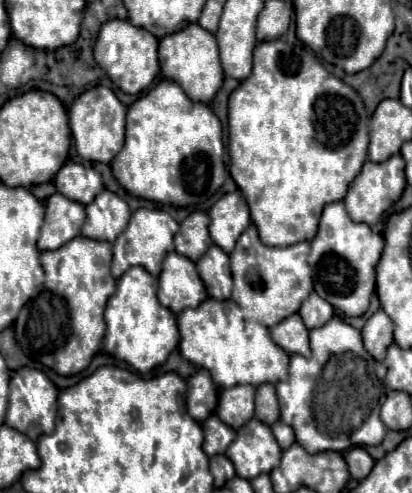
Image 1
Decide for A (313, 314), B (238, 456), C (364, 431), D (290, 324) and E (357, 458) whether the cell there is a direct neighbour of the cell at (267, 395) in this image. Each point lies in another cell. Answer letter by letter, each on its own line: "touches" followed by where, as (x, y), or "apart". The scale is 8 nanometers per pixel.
A: apart
B: touches (262, 422)
C: touches (278, 401)
D: apart
E: apart

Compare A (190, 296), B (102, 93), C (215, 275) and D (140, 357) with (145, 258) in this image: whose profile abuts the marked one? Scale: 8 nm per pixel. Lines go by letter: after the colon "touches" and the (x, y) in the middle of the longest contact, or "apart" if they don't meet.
A: touches (163, 261)
B: apart
C: apart
D: touches (140, 267)

